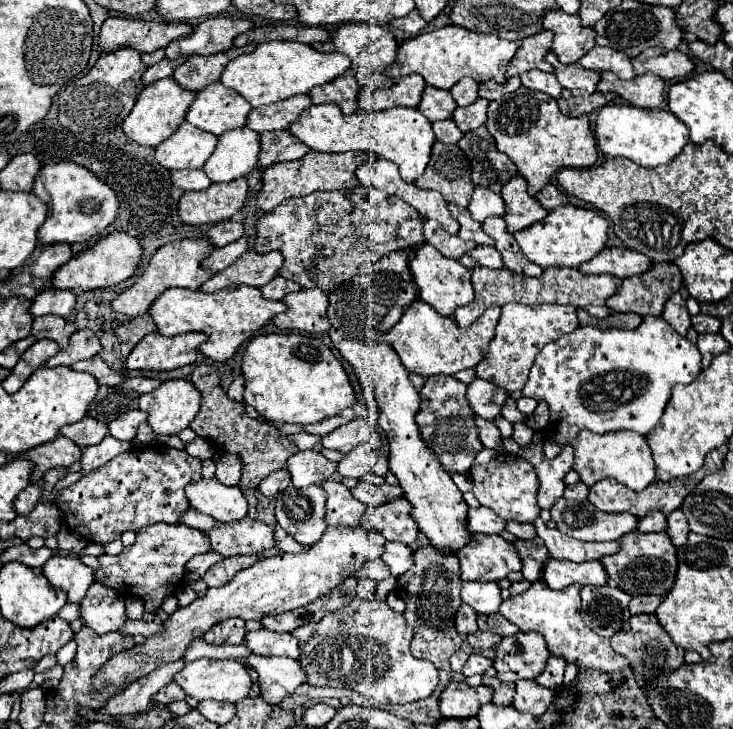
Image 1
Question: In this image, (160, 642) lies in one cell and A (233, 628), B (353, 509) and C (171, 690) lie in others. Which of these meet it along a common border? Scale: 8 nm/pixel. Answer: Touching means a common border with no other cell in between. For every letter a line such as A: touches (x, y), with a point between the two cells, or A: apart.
A: touches (222, 620)
B: touches (343, 525)
C: apart

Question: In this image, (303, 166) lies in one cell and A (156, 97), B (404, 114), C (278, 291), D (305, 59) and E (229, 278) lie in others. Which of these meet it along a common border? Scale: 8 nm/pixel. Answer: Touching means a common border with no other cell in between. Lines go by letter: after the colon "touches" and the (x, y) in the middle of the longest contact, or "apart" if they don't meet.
A: apart
B: touches (345, 151)
C: apart
D: apart
E: apart

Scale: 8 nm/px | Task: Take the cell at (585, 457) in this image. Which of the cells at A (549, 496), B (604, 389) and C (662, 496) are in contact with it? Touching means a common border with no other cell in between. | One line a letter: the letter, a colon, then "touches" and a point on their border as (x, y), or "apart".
A: touches (573, 454)
B: touches (606, 432)
C: touches (624, 484)

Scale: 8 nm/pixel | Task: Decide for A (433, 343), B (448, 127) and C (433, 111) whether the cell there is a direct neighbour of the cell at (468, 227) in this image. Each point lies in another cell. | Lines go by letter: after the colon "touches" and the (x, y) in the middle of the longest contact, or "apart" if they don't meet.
A: apart
B: apart
C: apart

